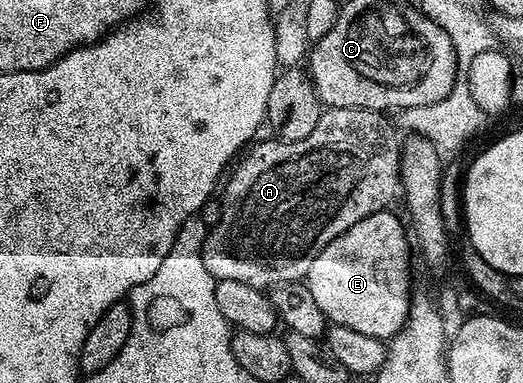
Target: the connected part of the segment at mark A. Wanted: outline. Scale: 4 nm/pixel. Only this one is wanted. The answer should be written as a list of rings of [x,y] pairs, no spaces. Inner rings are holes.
[[[326,108],[307,139],[272,139],[263,142],[254,153],[246,152],[245,162],[228,174],[229,182],[228,177],[224,182],[222,218],[206,232],[201,248],[201,258],[210,275],[217,281],[236,279],[266,291],[285,281],[300,281],[308,278],[313,260],[340,233],[367,215],[388,210],[393,196],[399,193],[399,173],[385,164],[398,141],[392,123],[385,117],[388,116],[384,112],[375,109]]]

